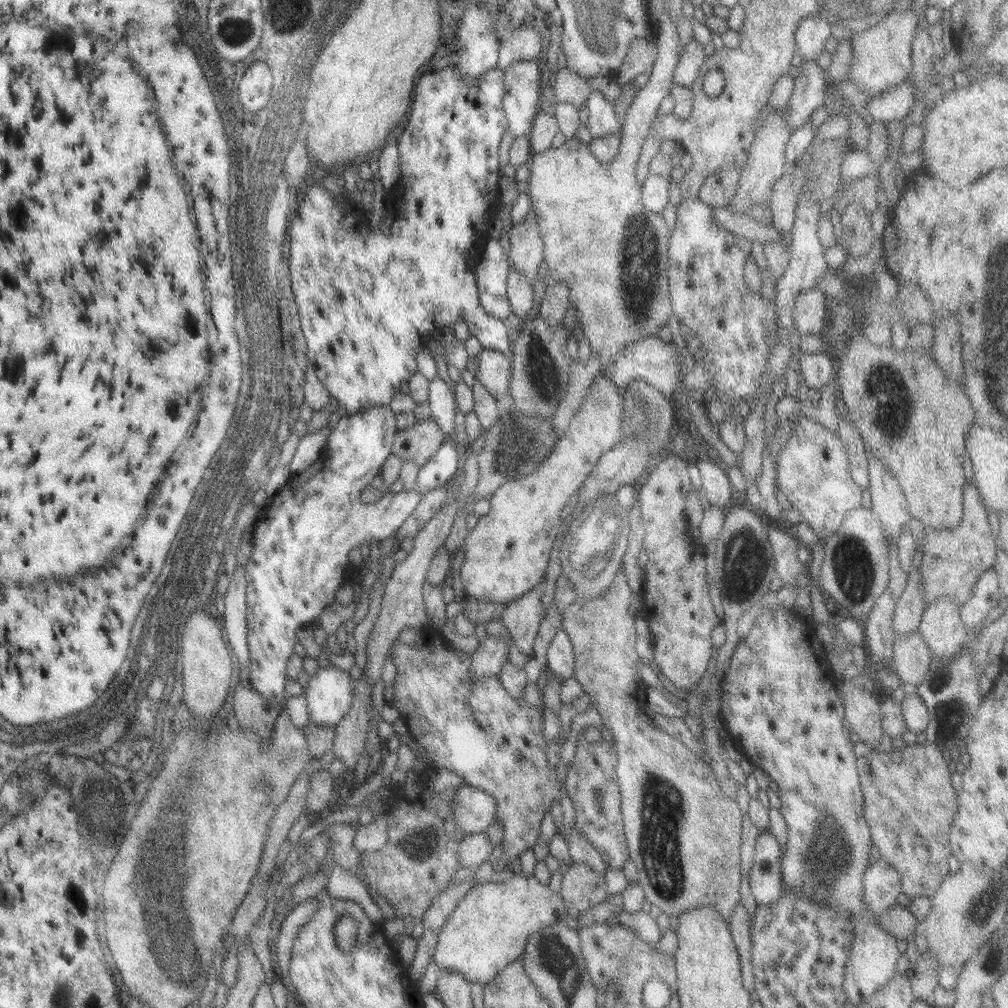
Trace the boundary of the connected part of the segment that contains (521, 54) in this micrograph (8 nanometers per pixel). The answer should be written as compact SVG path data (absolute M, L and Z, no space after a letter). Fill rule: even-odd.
M521 27L511 30L507 38L499 39L496 69L505 71L509 64L516 61L538 62L536 57L540 43L539 33L533 30Z

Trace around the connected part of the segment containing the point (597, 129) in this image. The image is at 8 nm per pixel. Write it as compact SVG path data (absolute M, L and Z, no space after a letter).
M590 90L585 100L585 108L588 115L585 126L592 138L614 135L620 130L613 103L607 100L599 90Z

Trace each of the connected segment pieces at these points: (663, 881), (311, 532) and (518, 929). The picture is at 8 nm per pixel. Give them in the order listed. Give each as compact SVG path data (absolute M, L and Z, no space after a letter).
M621 568L615 571L613 575L613 581L609 583L609 587L594 600L574 600L568 606L564 607L562 611L563 620L561 621L561 631L565 632L571 643L573 654L575 654L575 665L573 665L573 678L581 684L583 688L583 694L587 694L589 702L595 710L597 710L602 725L607 728L608 732L613 736L612 749L616 755L616 764L614 765L615 780L618 786L618 792L620 794L620 815L621 826L623 834L626 838L627 850L629 852L629 859L635 865L637 870L638 883L641 885L643 891L644 900L647 900L652 907L653 911L657 913L665 913L669 916L679 917L679 914L687 909L695 909L695 907L703 907L709 905L721 915L721 919L725 922L729 922L729 915L731 915L731 909L739 903L739 884L740 884L740 872L739 872L739 846L741 844L741 822L743 822L743 814L739 810L739 806L735 803L735 799L726 797L721 789L717 786L717 781L713 776L710 767L702 760L698 760L679 739L669 736L665 732L655 729L655 727L649 725L641 713L643 708L642 697L647 686L643 683L641 675L639 673L640 659L635 653L635 631L634 631L634 617L629 614L629 606L632 605L636 611L639 611L641 596L631 592L628 584L626 583L625 575Z
M388 405L372 406L352 415L342 413L337 424L331 428L331 435L329 435L329 439L327 439L327 443L325 443L325 447L323 447L322 452L320 452L318 459L311 463L310 466L307 466L303 472L290 475L285 485L269 498L268 506L259 513L255 521L255 526L250 532L253 537L253 550L251 550L251 554L249 554L249 559L244 568L247 583L247 586L245 586L246 640L249 654L248 676L246 681L259 695L263 696L263 699L267 701L277 701L277 703L281 705L281 710L285 709L284 700L286 699L284 694L286 683L285 664L287 664L289 656L293 654L293 644L296 643L295 632L297 632L298 628L309 627L311 622L317 619L319 614L333 601L335 590L337 590L337 588L341 586L341 582L343 582L343 572L345 572L348 561L347 554L349 554L349 551L353 550L353 548L359 547L360 549L364 549L364 547L372 541L381 542L393 536L401 527L403 521L407 519L407 516L411 514L419 503L420 496L414 491L402 491L399 493L386 492L379 500L372 504L363 504L363 502L359 500L363 488L369 485L369 482L378 475L380 467L390 454L393 434L395 434L395 432L395 414L391 412Z
M520 872L513 873L510 878L499 884L494 883L494 879L490 882L477 883L456 903L453 912L449 913L443 926L439 928L432 960L439 970L457 972L470 985L479 983L483 986L489 983L499 970L503 971L512 962L520 960L526 939L530 935L550 924L565 922L567 918L559 893L551 891L547 884L539 883L533 875L525 876Z

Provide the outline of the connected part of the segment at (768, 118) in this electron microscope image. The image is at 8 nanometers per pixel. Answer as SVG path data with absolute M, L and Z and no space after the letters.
M775 109L773 112L765 112L765 120L750 144L745 164L739 168L739 181L735 195L729 199L726 209L729 212L747 213L751 206L763 204L768 206L773 184L781 176L785 175L789 168L785 161L784 144L789 139L791 130L784 124L783 109Z

